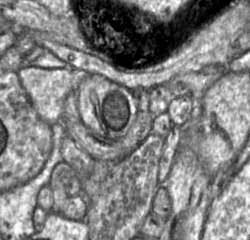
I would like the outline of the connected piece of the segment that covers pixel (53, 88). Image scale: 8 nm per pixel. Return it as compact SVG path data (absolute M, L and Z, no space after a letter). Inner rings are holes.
M21 66L17 74L39 117L50 125L63 119L67 95L71 91L76 91L82 80L90 75L83 70L71 67L40 68L32 66Z

